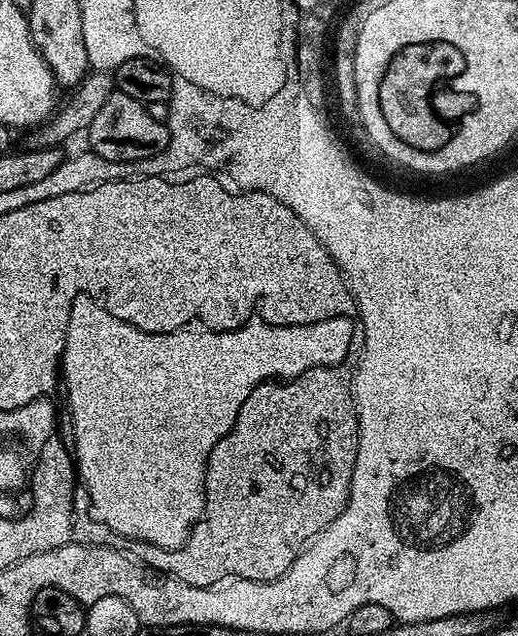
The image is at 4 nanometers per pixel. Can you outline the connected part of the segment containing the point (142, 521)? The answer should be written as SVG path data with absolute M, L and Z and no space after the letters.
M78 294L68 309L69 326L66 328L64 356L62 359L62 379L68 392L67 407L72 415L70 433L76 441L74 444L75 470L89 496L91 513L95 521L108 525L113 535L133 538L136 542L155 547L157 551L174 552L190 536L196 527L196 521L204 514L204 474L208 471L208 457L214 452L214 446L228 432L236 422L239 409L245 403L247 396L253 391L255 382L263 378L264 374L296 374L305 366L313 363L317 366L341 365L340 361L348 354L352 344L352 337L357 337L358 330L351 317L327 318L321 322L311 322L301 326L276 326L272 322L263 320L249 320L236 330L205 330L203 328L185 328L176 330L172 334L151 334L145 330L134 328L118 316L110 316L106 308L95 297L88 294Z

